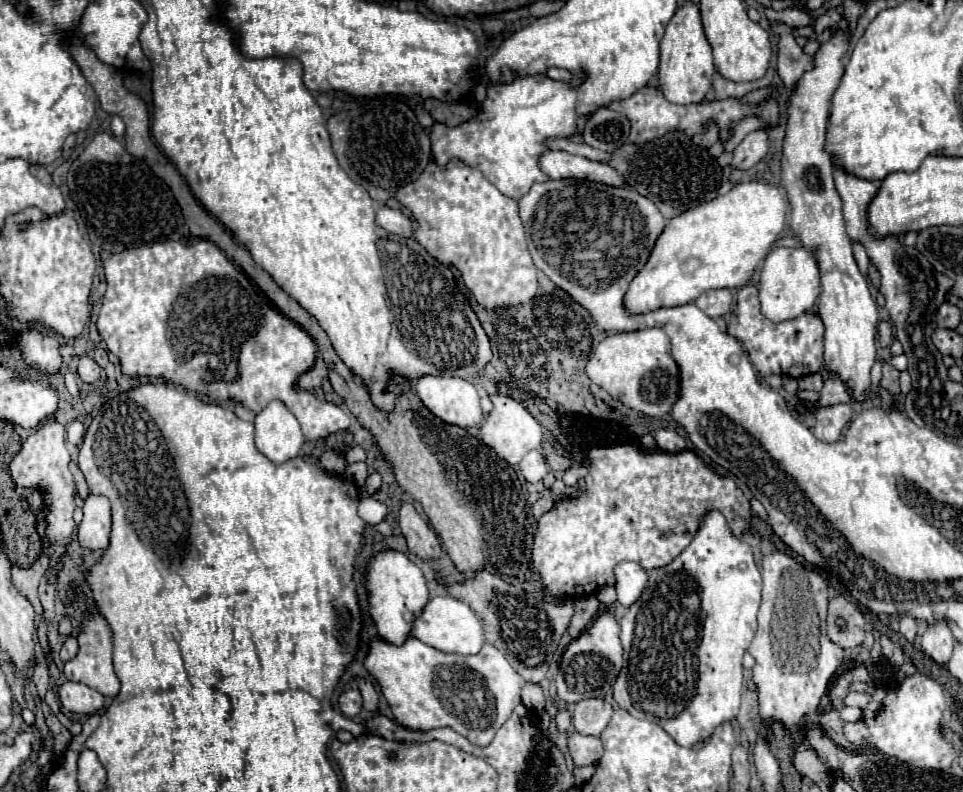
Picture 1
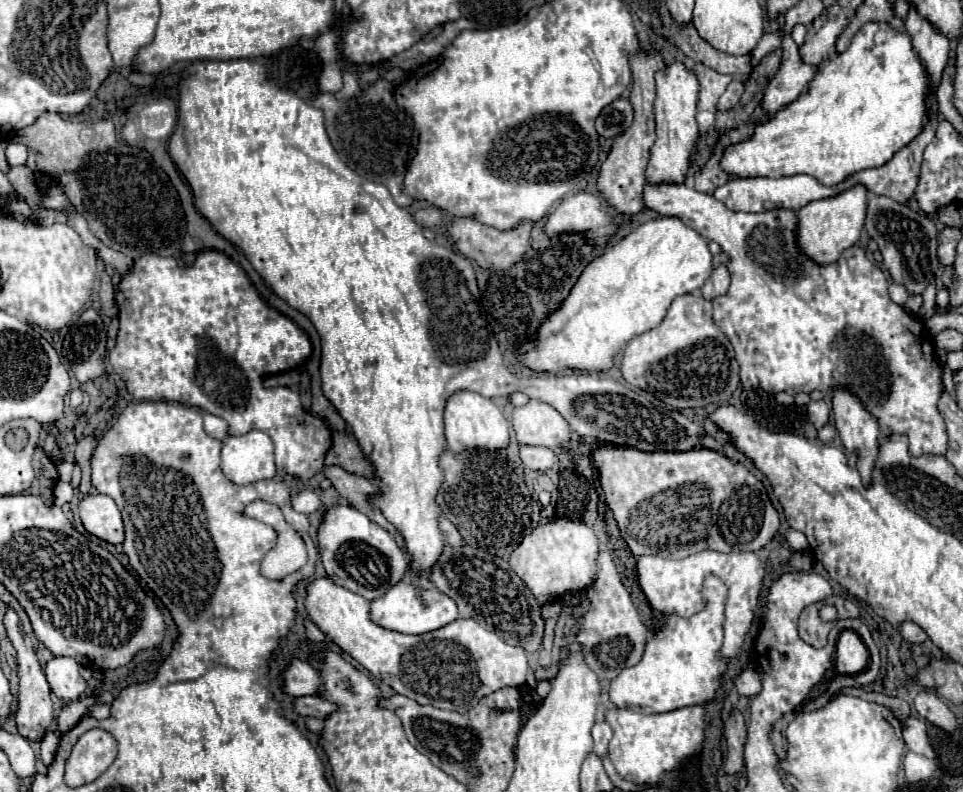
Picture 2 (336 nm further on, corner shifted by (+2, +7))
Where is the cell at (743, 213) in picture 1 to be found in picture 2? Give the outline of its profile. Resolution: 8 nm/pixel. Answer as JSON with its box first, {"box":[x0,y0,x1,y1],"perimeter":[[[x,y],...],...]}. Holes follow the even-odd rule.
{"box":[521,217,713,371],"perimeter":[[[677,217],[651,219],[635,227],[629,235],[625,235],[619,243],[609,247],[599,259],[585,267],[581,279],[577,279],[577,287],[573,287],[569,299],[565,299],[565,307],[561,307],[557,315],[549,315],[537,333],[537,343],[533,343],[533,347],[521,355],[521,361],[535,371],[605,371],[613,365],[613,357],[621,347],[627,345],[629,339],[657,327],[663,321],[671,301],[679,295],[701,289],[711,273],[713,255],[709,251],[709,241],[701,233],[687,227]]]}

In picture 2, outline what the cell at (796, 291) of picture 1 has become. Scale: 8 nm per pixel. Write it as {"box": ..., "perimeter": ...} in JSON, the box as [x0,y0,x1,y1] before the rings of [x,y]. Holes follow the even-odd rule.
{"box":[795,187,867,265],"perimeter":[[[851,187],[841,195],[807,203],[801,211],[797,211],[797,231],[795,231],[797,247],[817,265],[835,263],[839,255],[851,245],[855,245],[855,241],[859,239],[865,221],[865,209],[867,209],[865,187]]]}

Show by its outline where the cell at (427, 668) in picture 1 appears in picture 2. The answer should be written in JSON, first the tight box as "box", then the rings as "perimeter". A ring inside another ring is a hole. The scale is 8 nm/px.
{"box":[305,579,527,713],"perimeter":[[[315,579],[307,587],[307,601],[305,607],[309,611],[309,617],[317,627],[345,653],[349,653],[359,665],[363,665],[373,677],[381,679],[385,685],[389,685],[395,693],[401,693],[419,705],[431,705],[437,709],[467,713],[475,707],[479,699],[485,695],[507,687],[507,685],[525,685],[527,679],[527,655],[521,651],[521,647],[511,647],[497,639],[497,635],[485,631],[477,621],[473,619],[457,619],[443,629],[423,633],[423,635],[405,635],[391,629],[385,629],[377,625],[371,619],[369,601],[361,595],[353,595],[351,591],[345,591],[343,587],[337,587],[331,579]]]}

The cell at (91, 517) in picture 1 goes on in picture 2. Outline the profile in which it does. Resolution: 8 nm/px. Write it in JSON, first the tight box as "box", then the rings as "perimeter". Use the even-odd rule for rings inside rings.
{"box":[79,491,123,545],"perimeter":[[[97,491],[87,493],[79,501],[79,517],[91,535],[113,545],[123,543],[123,519],[111,497]]]}

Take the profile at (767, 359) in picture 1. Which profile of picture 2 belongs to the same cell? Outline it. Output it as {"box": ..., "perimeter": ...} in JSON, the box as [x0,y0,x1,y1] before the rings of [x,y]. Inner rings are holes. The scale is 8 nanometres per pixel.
{"box":[643,183,947,455],"perimeter":[[[645,183],[645,189],[643,189],[643,205],[659,215],[669,215],[669,217],[679,217],[681,221],[685,221],[689,227],[693,227],[695,231],[699,231],[701,235],[705,235],[707,239],[711,241],[717,241],[723,251],[729,255],[729,273],[731,273],[731,285],[729,285],[729,291],[717,299],[713,299],[713,321],[715,325],[727,335],[727,339],[731,341],[733,349],[735,349],[735,359],[741,367],[741,385],[745,389],[763,389],[771,395],[775,393],[811,393],[813,389],[819,389],[823,393],[827,393],[829,389],[835,389],[835,387],[845,387],[849,391],[853,391],[863,403],[865,407],[869,409],[869,413],[877,419],[879,427],[881,427],[881,435],[891,435],[891,433],[905,433],[909,437],[909,451],[911,455],[923,455],[923,453],[935,453],[935,455],[943,455],[945,449],[947,449],[947,431],[945,431],[945,423],[943,423],[943,417],[939,415],[937,411],[937,399],[943,391],[943,381],[941,381],[941,365],[937,361],[937,357],[933,357],[933,339],[931,335],[927,333],[927,329],[923,327],[921,321],[917,321],[913,315],[909,315],[903,307],[895,305],[889,295],[887,295],[887,275],[885,271],[881,271],[875,263],[871,263],[867,257],[865,257],[865,251],[859,249],[859,247],[849,247],[845,251],[845,279],[843,279],[843,273],[841,273],[841,265],[839,263],[831,263],[831,265],[817,265],[813,263],[809,257],[805,257],[797,243],[795,243],[795,227],[797,227],[797,219],[795,219],[795,213],[793,211],[767,211],[767,213],[737,213],[737,211],[731,211],[729,207],[725,205],[717,205],[717,199],[713,195],[707,195],[707,193],[699,193],[695,191],[693,187],[685,185],[685,183],[661,183],[661,185],[651,185],[651,183]]]}

